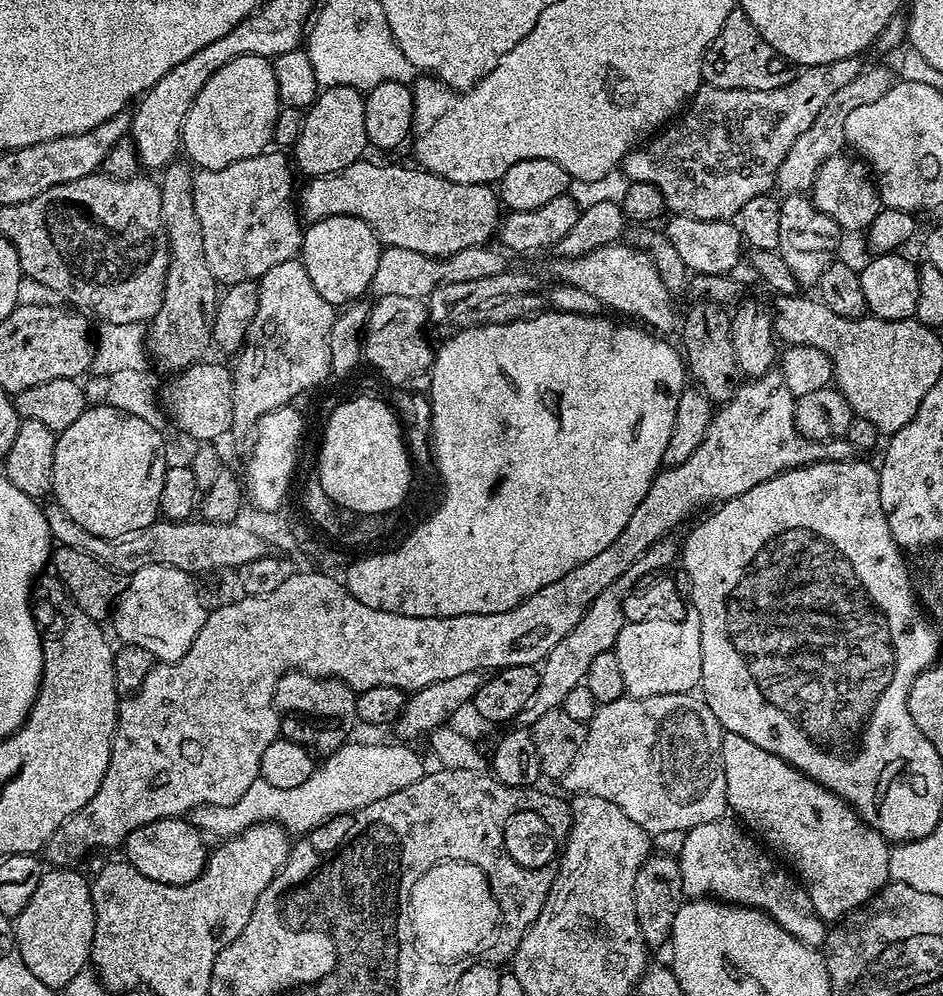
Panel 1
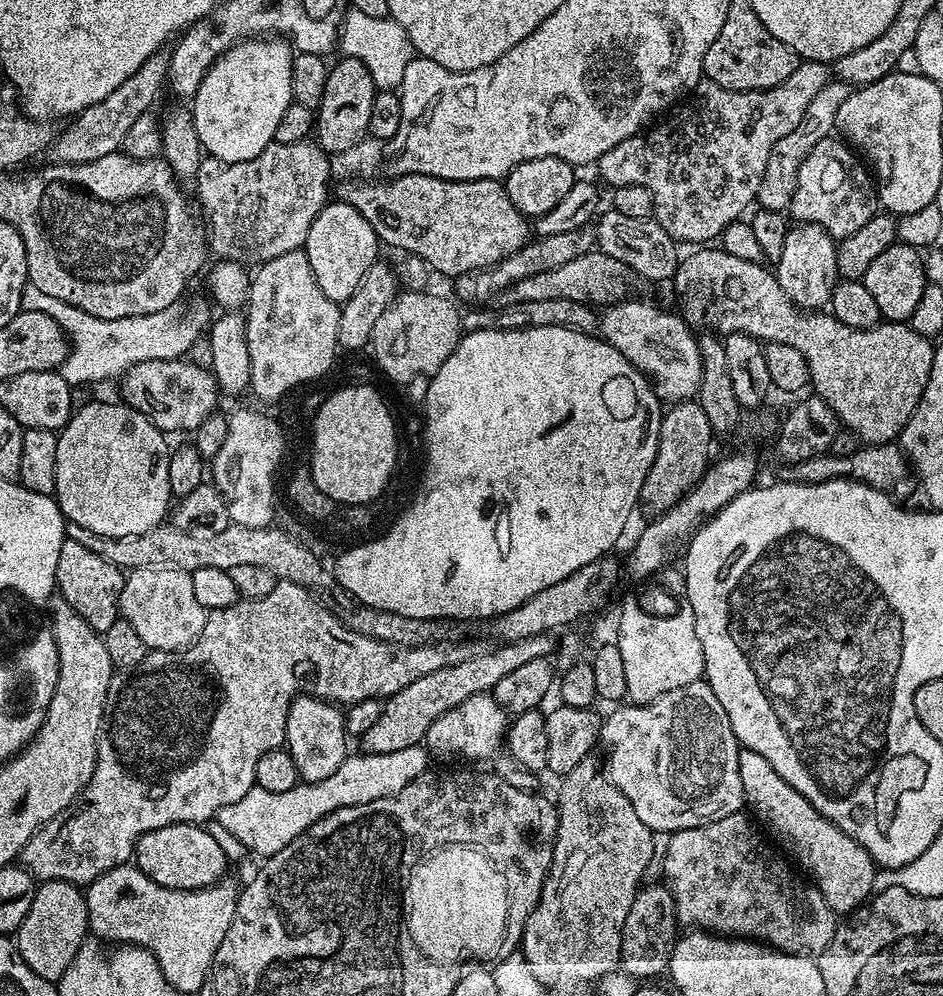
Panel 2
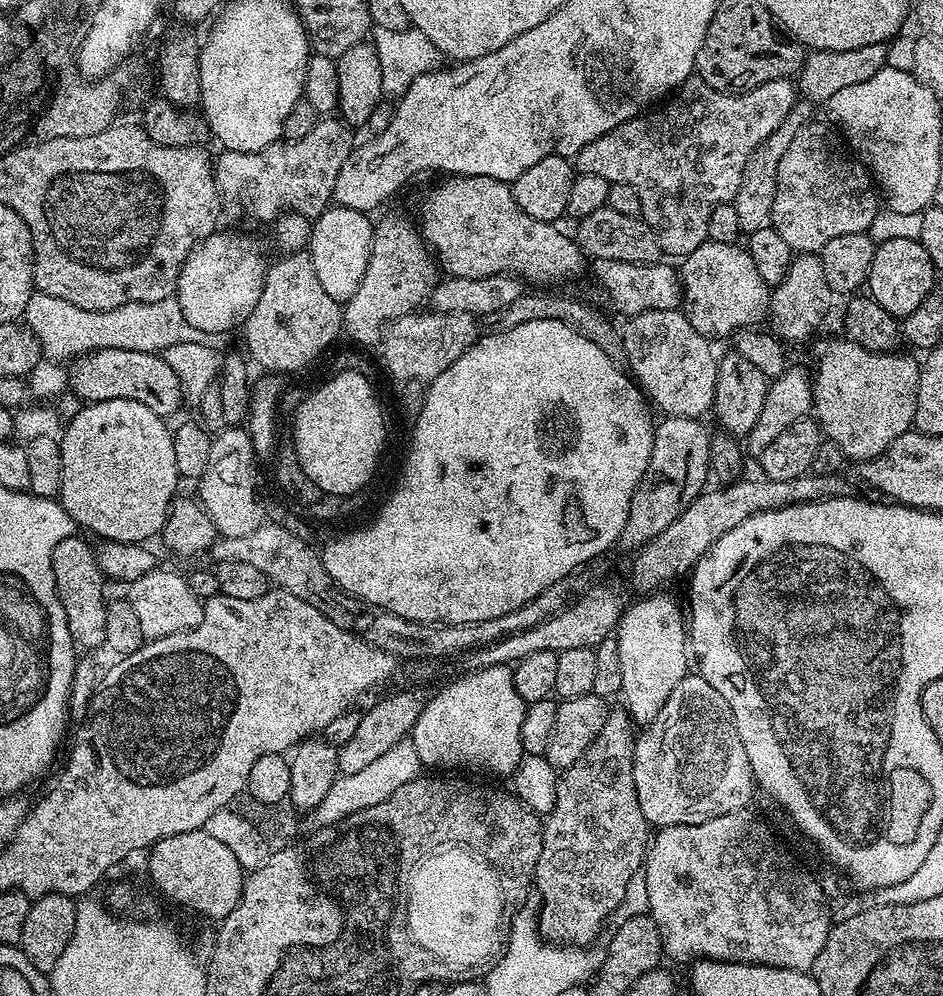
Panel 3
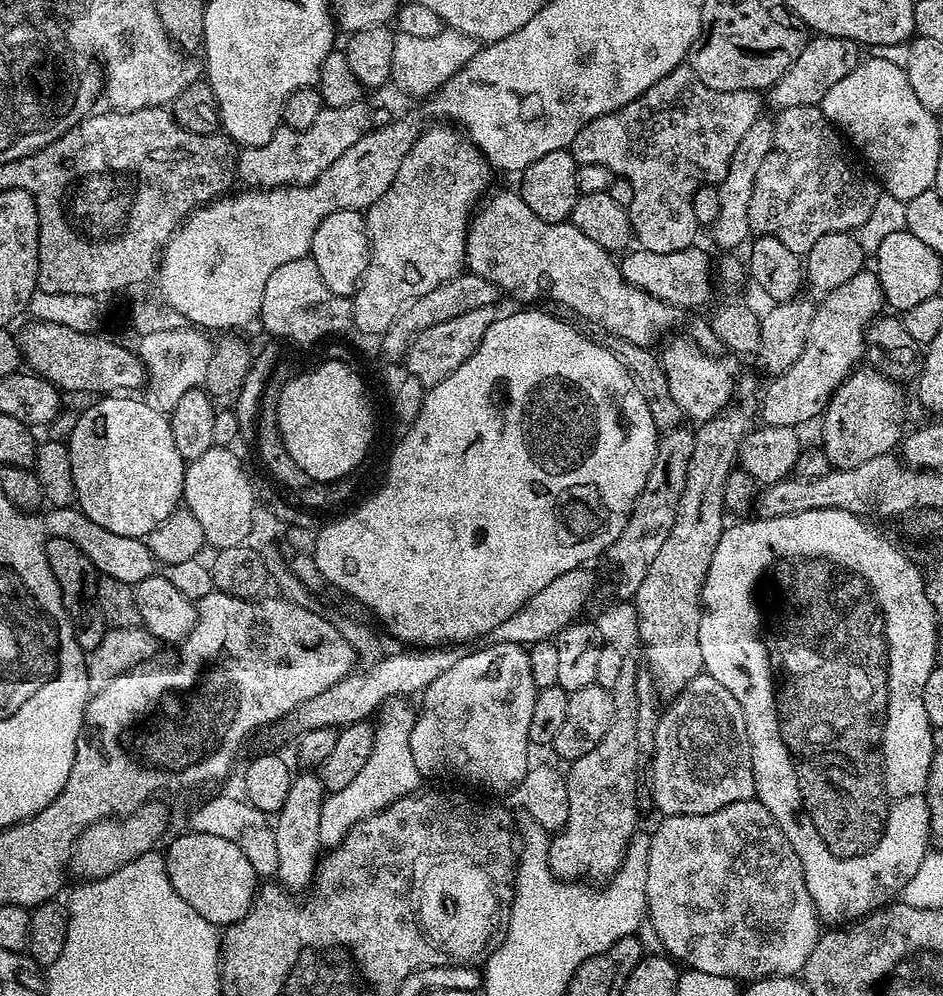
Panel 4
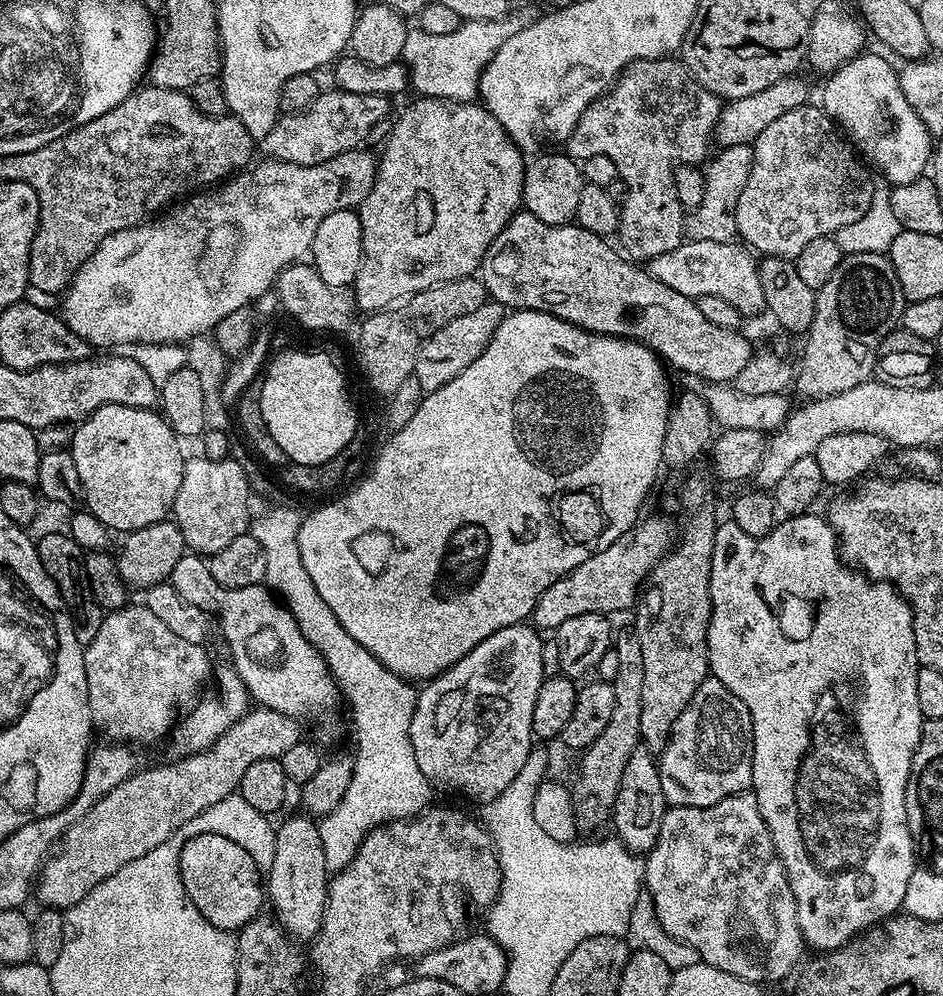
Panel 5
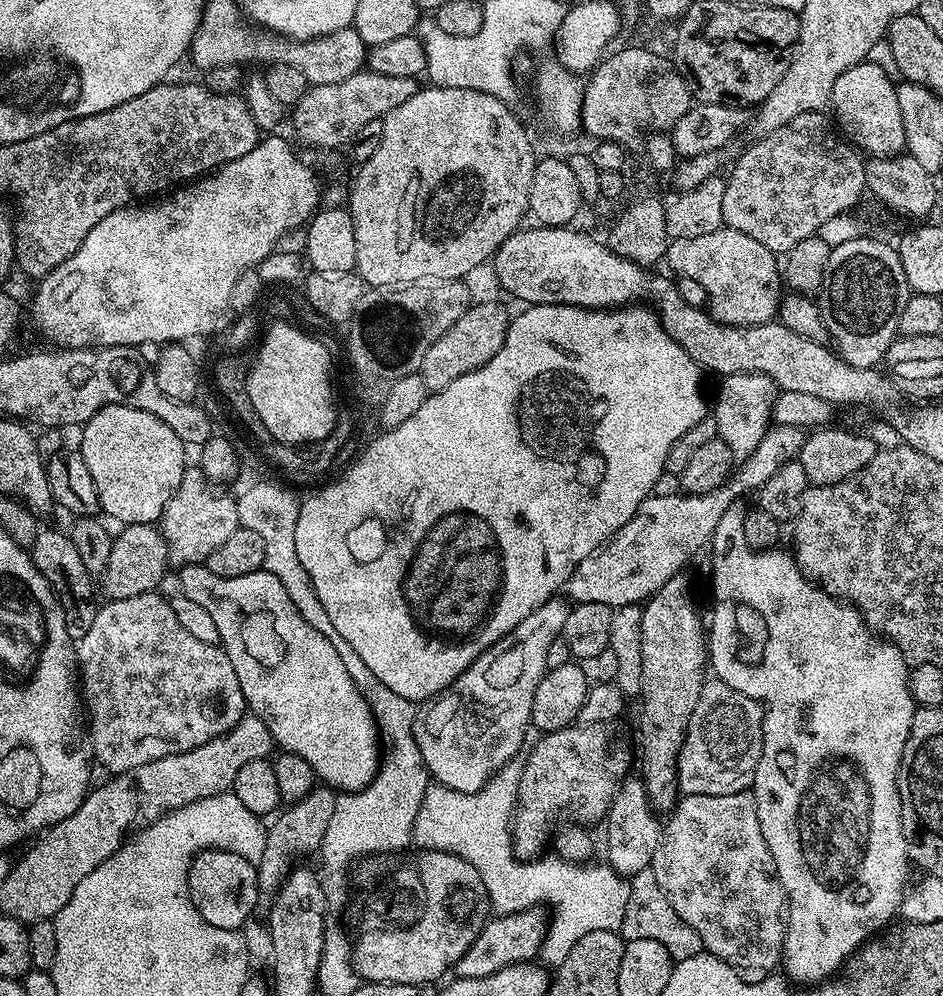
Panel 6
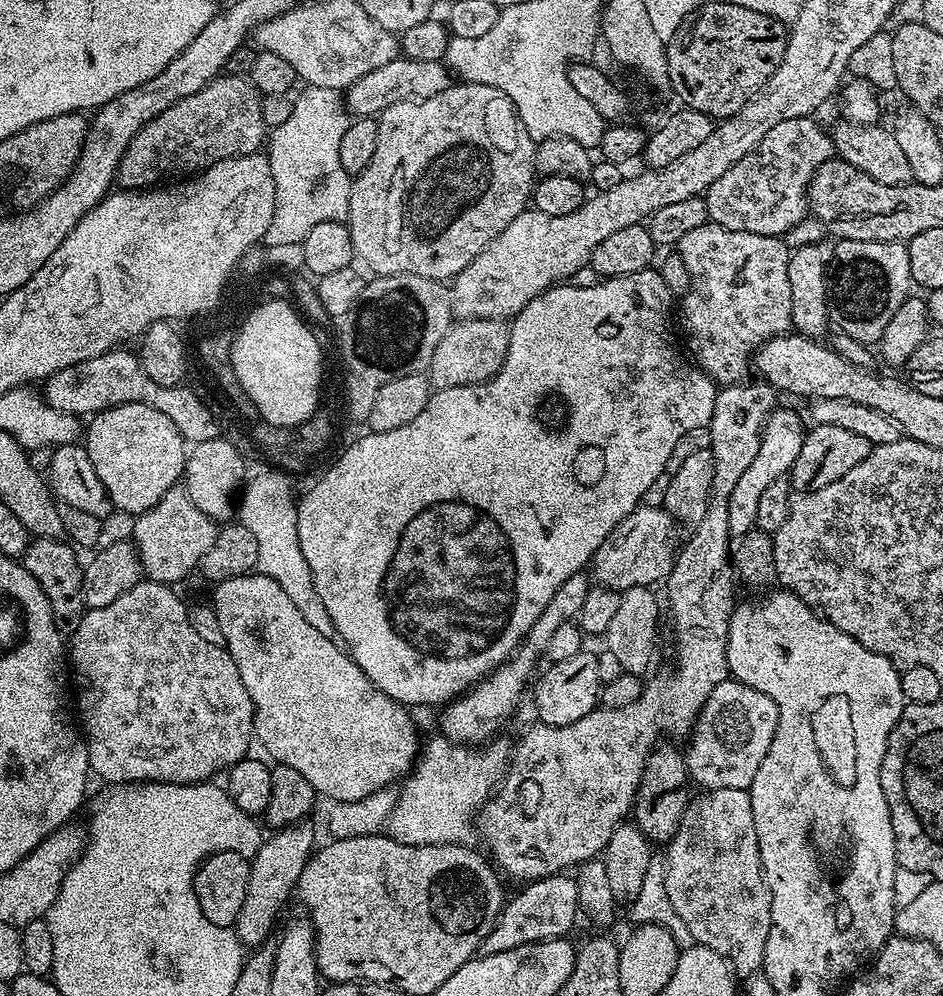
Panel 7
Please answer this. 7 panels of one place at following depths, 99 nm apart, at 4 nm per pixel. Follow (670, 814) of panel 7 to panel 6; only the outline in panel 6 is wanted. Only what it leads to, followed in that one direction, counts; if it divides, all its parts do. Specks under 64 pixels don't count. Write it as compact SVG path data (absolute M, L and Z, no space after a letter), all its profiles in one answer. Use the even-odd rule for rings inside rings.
M687 575L670 578L653 596L642 605L642 686L640 703L640 769L638 775L644 781L650 806L657 814L671 813L682 793L678 782L678 758L682 750L684 735L688 729L688 719L692 717L694 706L704 689L706 679L706 624L700 621L692 588Z

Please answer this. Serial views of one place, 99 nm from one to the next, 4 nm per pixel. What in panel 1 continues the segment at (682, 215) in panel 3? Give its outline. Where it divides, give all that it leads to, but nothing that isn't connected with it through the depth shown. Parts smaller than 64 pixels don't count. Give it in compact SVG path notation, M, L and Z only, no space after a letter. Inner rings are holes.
M853 58L818 66L804 66L797 71L794 79L786 82L786 86L774 90L701 86L692 97L690 107L679 119L624 155L622 172L624 168L629 181L650 182L650 186L658 186L669 213L696 219L731 221L739 217L750 198L773 191L778 166L782 166L782 158L786 158L790 146L798 142L798 134L806 134L832 95L860 76L860 62Z

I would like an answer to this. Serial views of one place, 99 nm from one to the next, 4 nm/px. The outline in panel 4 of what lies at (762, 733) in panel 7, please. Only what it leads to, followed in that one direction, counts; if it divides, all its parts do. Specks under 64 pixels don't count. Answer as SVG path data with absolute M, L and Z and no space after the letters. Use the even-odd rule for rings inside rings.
M701 674L676 695L675 700L660 712L660 721L656 727L652 760L652 800L660 811L661 817L689 816L690 814L710 814L730 806L734 802L753 799L756 795L754 770L752 769L752 747L746 734L746 718L738 698L714 682L714 678Z

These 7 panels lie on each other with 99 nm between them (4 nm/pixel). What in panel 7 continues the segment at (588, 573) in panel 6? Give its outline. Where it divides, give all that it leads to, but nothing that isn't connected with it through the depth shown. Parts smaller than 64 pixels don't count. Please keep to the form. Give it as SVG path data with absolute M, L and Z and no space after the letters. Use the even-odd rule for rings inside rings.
M663 507L635 508L618 526L614 526L612 533L598 546L598 550L590 561L590 576L597 585L612 588L613 591L622 593L627 588L634 586L656 586L663 581L672 570L674 547L672 548L672 535L675 534L677 525L669 512Z

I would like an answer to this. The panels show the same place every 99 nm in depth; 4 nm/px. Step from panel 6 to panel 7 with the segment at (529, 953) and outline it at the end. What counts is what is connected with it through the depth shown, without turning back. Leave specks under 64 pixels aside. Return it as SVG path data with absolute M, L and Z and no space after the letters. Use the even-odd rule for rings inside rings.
M568 874L547 876L523 885L516 897L509 899L500 911L496 924L486 934L483 955L502 954L502 950L514 950L543 940L557 940L569 935L568 931L576 924L580 912L580 899L575 879Z

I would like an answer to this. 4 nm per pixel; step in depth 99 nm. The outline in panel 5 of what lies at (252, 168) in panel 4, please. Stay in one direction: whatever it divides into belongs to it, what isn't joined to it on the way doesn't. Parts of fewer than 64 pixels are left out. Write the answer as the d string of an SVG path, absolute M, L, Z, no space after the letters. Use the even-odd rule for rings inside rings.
M321 91L320 97L306 109L281 115L274 130L262 138L262 144L271 159L302 166L321 164L352 148L360 148L367 141L370 128L376 122L389 119L389 97L331 91Z

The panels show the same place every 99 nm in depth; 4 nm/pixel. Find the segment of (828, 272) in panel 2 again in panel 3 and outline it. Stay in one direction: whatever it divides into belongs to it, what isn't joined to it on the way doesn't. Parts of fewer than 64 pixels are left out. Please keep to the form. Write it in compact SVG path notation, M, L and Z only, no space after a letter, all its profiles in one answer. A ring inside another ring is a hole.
M797 255L786 270L785 277L771 289L767 313L770 321L772 320L771 331L777 340L787 342L789 345L814 335L816 327L827 318L828 307L831 306L832 300L834 300L834 294L822 274L819 255Z

